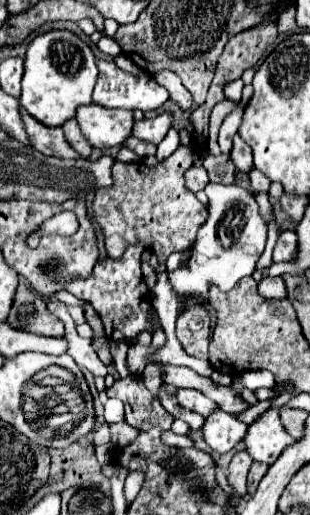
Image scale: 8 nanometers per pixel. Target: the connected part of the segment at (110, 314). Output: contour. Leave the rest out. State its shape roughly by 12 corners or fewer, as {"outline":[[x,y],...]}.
{"outline":[[145,245],[99,259],[65,285],[93,305],[113,341],[153,331],[141,275]]}

